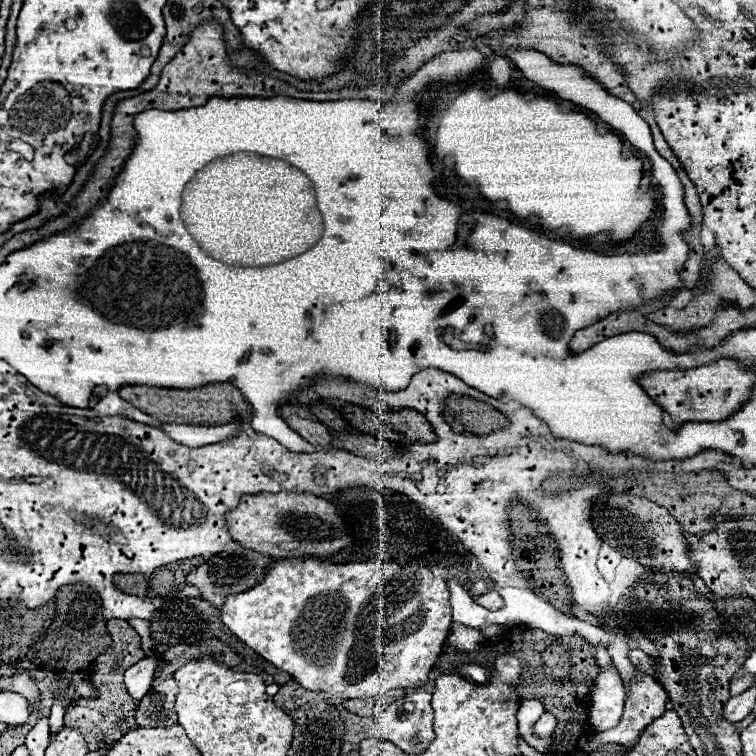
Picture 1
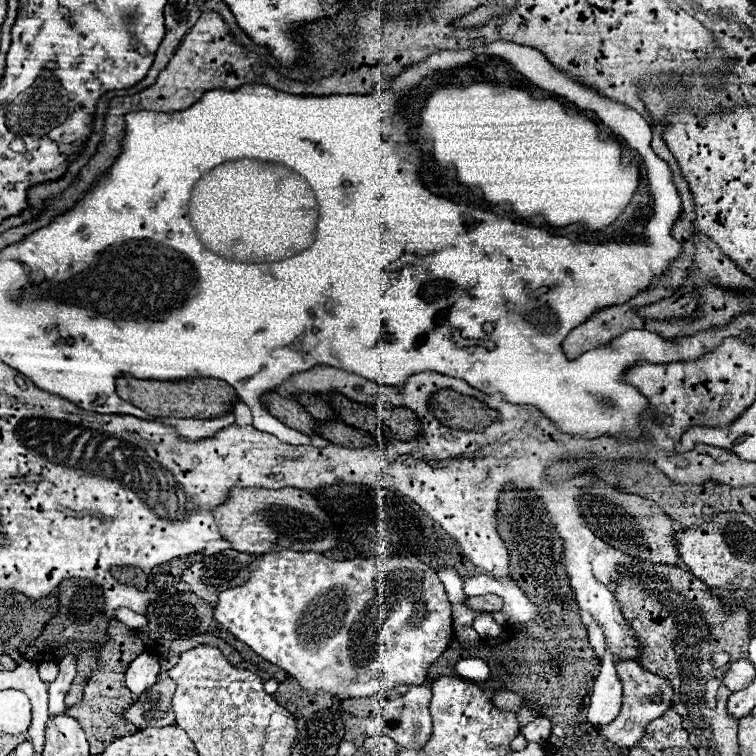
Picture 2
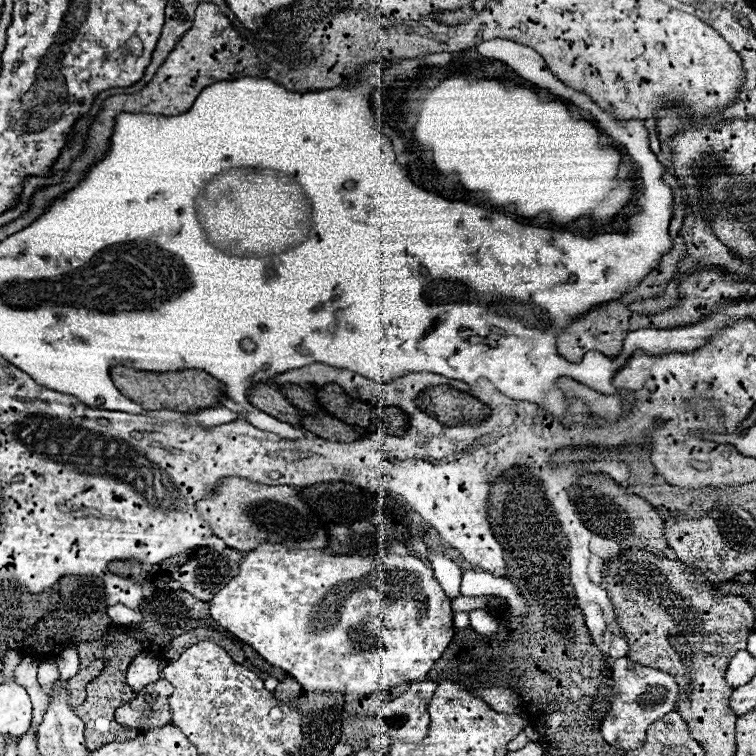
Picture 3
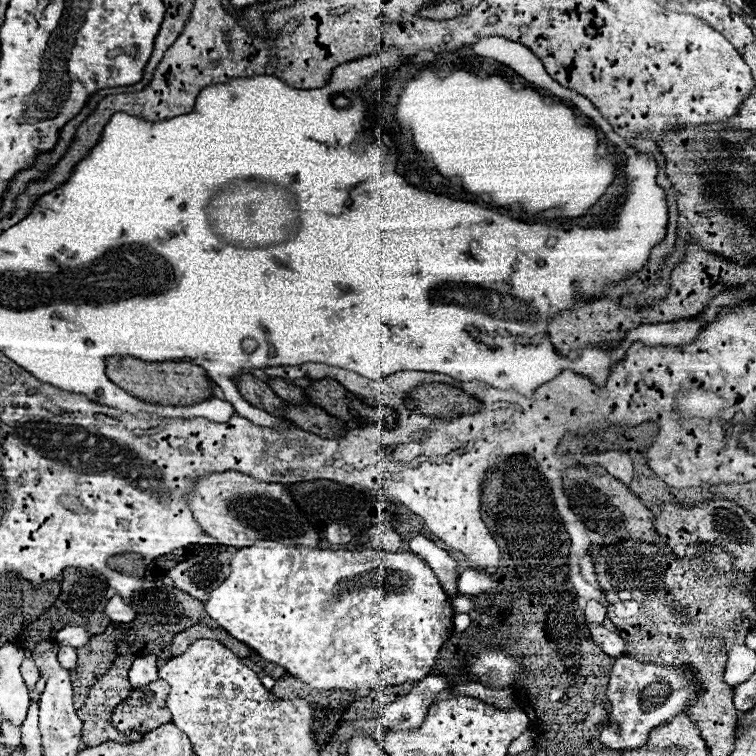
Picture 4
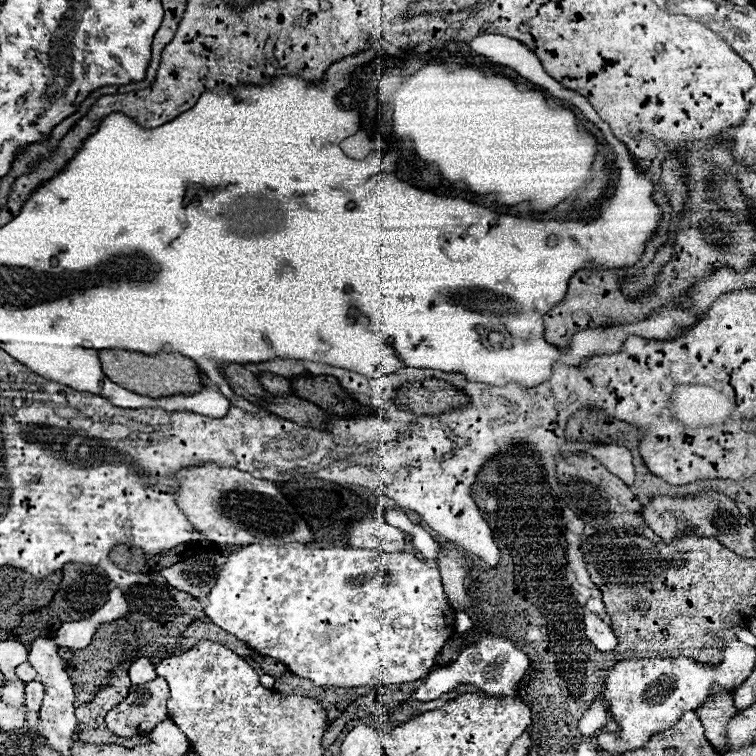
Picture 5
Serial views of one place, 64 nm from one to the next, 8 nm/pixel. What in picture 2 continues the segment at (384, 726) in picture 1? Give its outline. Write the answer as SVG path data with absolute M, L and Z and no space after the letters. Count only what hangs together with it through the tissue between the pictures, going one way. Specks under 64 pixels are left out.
M410 686L404 696L384 706L380 732L388 734L402 748L420 750L432 736L432 720L428 720L430 698L428 686Z

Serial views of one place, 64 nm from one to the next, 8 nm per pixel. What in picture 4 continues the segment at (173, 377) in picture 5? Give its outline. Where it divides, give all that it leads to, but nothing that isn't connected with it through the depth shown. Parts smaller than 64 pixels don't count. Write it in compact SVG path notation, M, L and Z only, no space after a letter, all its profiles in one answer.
M106 358L106 374L108 378L126 390L130 396L144 400L148 404L196 404L214 396L212 382L208 374L200 366L192 366L190 362L164 362L164 364L148 364L138 362L136 358Z

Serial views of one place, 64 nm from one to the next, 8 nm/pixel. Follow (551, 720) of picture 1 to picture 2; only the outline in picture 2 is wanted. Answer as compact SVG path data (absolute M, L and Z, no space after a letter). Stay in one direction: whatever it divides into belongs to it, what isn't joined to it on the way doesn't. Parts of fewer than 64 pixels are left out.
M544 716L536 718L532 724L528 724L524 730L520 730L528 742L543 744L550 736L552 729L551 721Z

